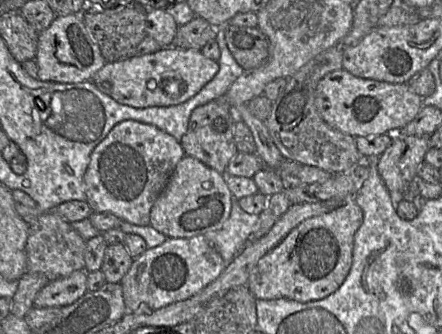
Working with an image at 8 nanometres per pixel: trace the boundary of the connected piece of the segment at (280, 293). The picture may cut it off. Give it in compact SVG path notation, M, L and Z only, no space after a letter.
M354 199L324 214L302 221L251 271L247 287L256 299L320 300L335 292L346 279L353 262L354 236L364 214Z

